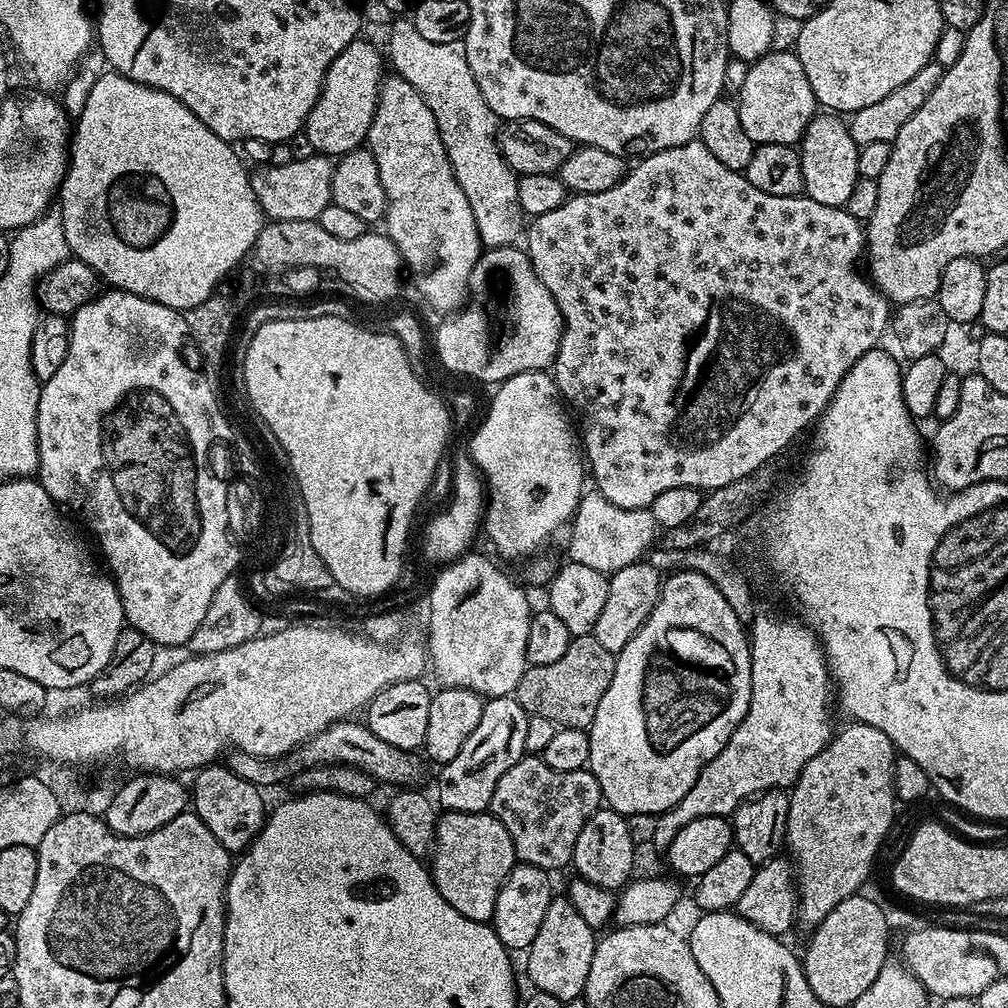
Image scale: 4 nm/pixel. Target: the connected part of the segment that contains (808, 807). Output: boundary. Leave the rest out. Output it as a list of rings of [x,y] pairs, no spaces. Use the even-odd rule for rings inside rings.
[[[855,722],[849,723],[849,728],[844,728],[835,733],[829,740],[821,752],[814,754],[814,758],[810,758],[810,762],[806,762],[806,766],[800,771],[800,776],[796,779],[796,783],[790,789],[788,797],[788,817],[786,818],[786,826],[784,827],[784,844],[789,857],[796,856],[796,864],[794,860],[794,876],[798,881],[798,924],[805,930],[817,928],[822,922],[822,918],[826,918],[826,914],[830,914],[830,910],[834,910],[834,906],[838,902],[842,902],[848,896],[855,896],[861,891],[860,888],[864,884],[864,879],[872,872],[872,863],[876,860],[876,855],[880,852],[880,843],[884,840],[884,835],[892,828],[892,819],[896,816],[896,808],[898,801],[896,792],[892,788],[892,767],[896,765],[897,750],[890,742],[890,738],[886,738],[886,734],[882,734],[882,730],[878,730],[874,726],[866,726]]]

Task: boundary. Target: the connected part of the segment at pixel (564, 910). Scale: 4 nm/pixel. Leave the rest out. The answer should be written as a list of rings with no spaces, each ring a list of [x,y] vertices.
[[[557,895],[546,906],[542,926],[534,938],[532,947],[527,949],[528,980],[537,992],[554,994],[559,1000],[573,1000],[583,996],[586,978],[590,974],[590,962],[594,962],[594,950],[598,936],[593,928],[586,926],[582,914],[574,910],[567,895]]]

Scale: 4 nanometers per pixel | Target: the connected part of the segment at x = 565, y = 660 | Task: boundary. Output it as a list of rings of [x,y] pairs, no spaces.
[[[578,636],[573,638],[570,646],[566,646],[566,654],[562,654],[562,658],[547,666],[529,666],[522,674],[522,682],[518,682],[514,695],[529,716],[550,718],[557,728],[587,730],[592,727],[602,694],[610,690],[615,665],[615,655],[603,648],[595,636]]]

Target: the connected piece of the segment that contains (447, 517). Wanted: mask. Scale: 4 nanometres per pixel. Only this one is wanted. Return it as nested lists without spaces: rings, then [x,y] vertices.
[[[464,452],[452,460],[452,479],[450,481],[450,499],[442,510],[436,513],[426,524],[422,536],[422,550],[426,559],[437,564],[451,563],[473,547],[474,536],[482,526],[483,506],[486,502],[486,489],[471,455]]]

